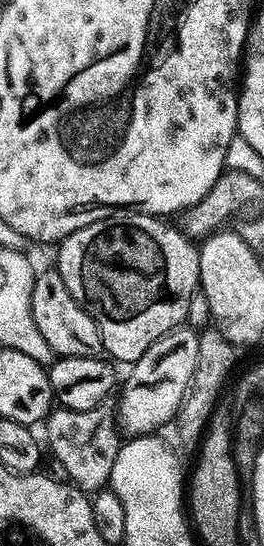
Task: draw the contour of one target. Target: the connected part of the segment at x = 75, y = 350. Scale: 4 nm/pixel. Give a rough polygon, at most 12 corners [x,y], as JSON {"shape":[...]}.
{"shape":[[56,268],[33,279],[31,311],[57,357],[101,357],[99,327]]}

